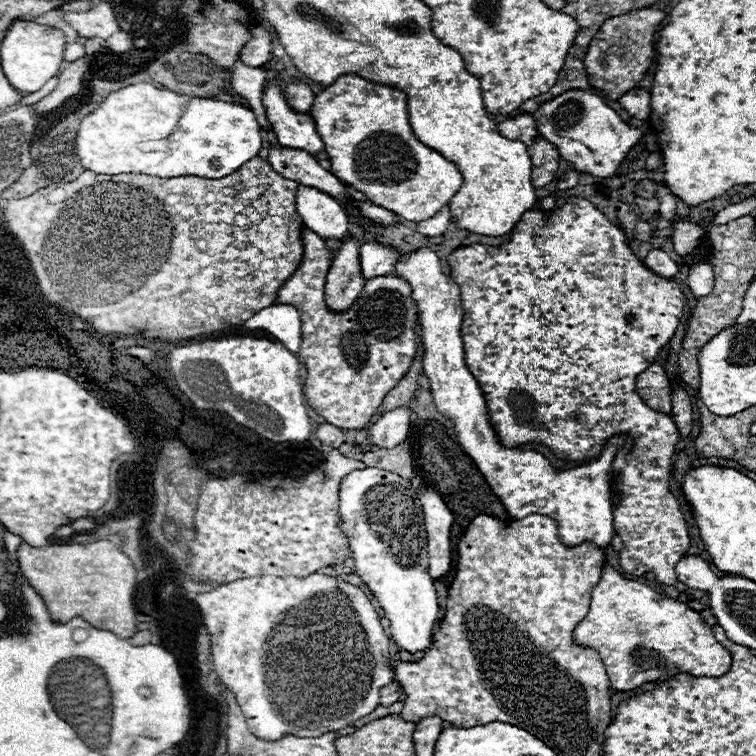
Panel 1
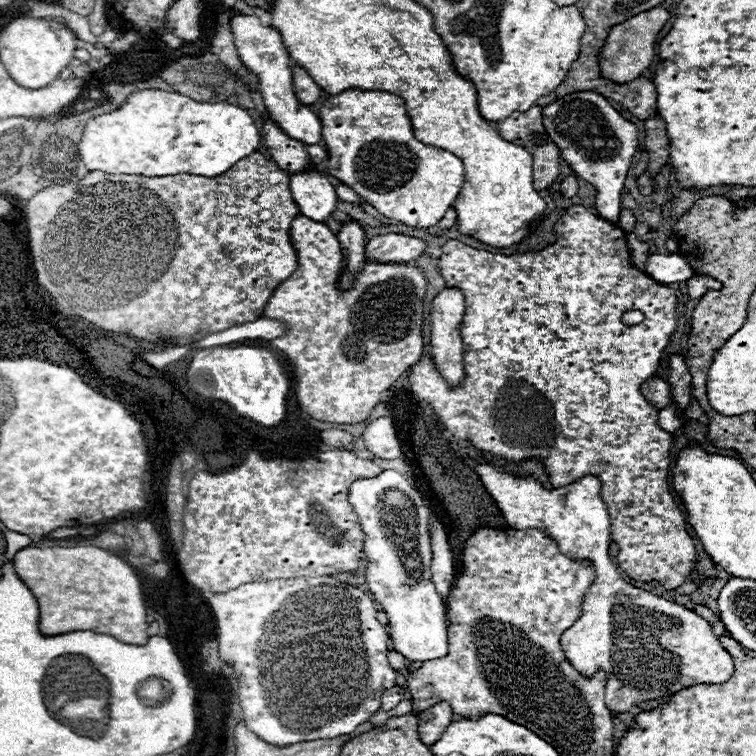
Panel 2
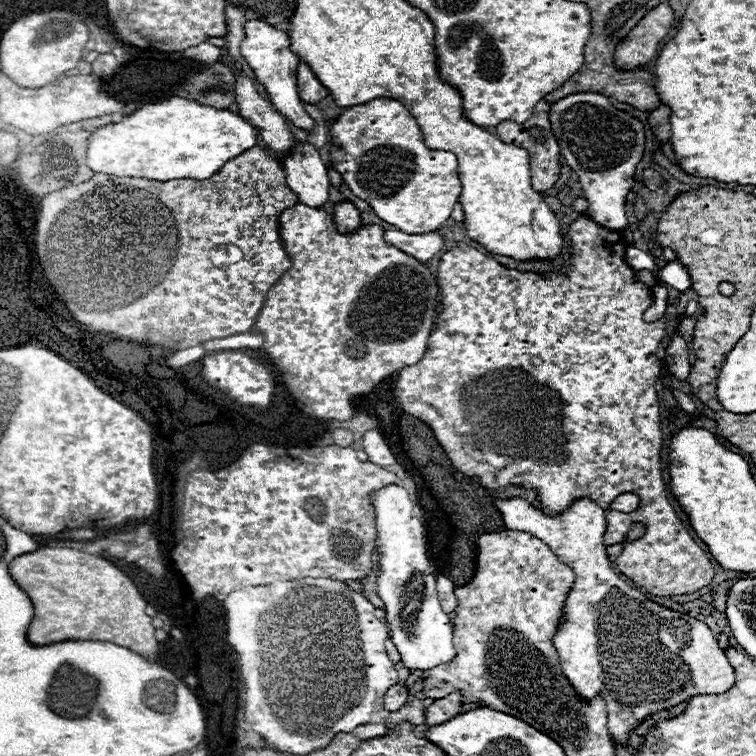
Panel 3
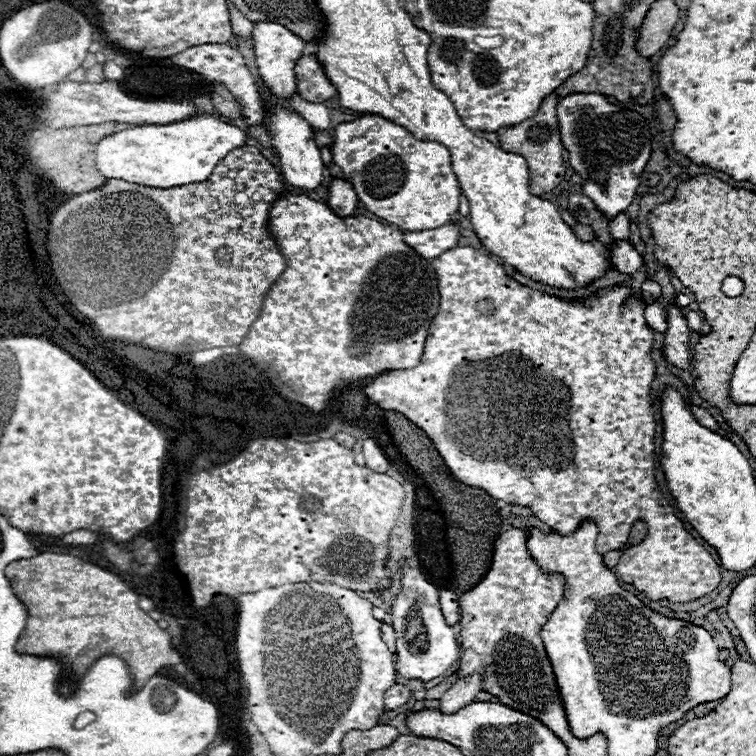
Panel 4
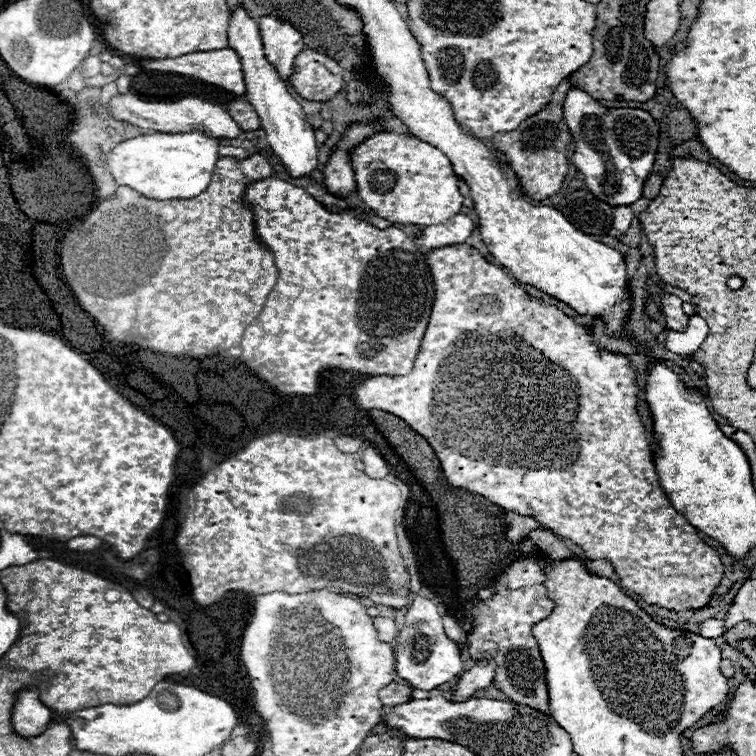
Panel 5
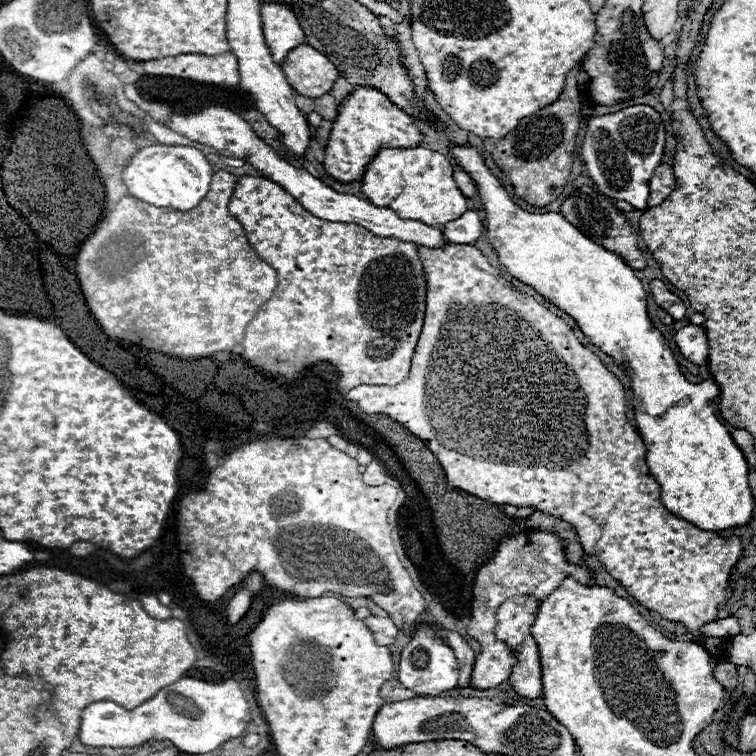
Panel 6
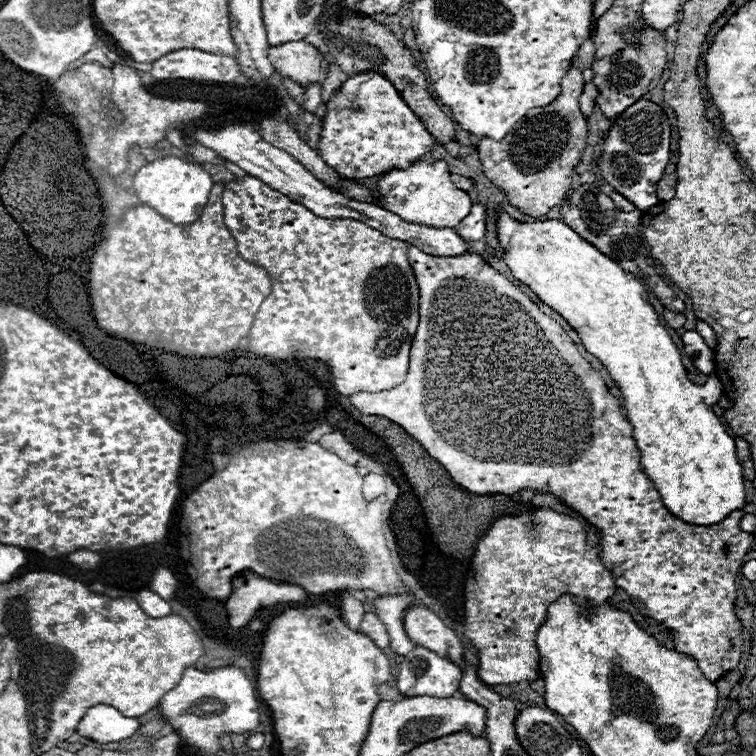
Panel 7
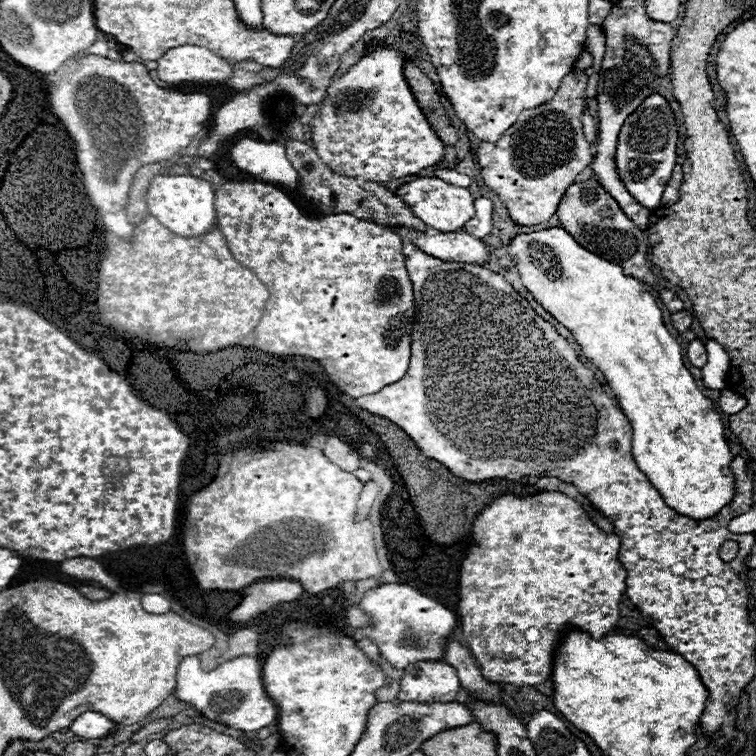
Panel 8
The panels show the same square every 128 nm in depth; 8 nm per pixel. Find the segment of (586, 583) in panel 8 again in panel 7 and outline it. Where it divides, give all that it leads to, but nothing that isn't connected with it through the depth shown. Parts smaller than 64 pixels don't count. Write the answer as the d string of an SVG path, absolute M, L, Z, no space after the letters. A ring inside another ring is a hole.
M534 508L522 516L502 516L480 540L470 572L466 578L466 620L464 636L478 650L478 678L480 682L494 684L514 684L514 682L532 682L540 676L538 668L538 648L536 648L536 630L546 620L546 608L564 592L572 592L578 598L590 598L596 604L608 602L614 594L616 584L610 570L604 568L598 548L586 546L586 530L580 522L566 514L556 514L552 510ZM510 616L516 622L512 634L506 632L504 620Z

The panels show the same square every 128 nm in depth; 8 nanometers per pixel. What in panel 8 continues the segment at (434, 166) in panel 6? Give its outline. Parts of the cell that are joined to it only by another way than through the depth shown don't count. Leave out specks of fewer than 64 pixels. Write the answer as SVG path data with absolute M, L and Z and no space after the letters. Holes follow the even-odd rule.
M436 176L426 178L414 178L408 184L402 184L396 194L404 198L404 204L410 206L412 214L420 218L426 226L436 230L460 230L464 222L468 222L474 216L474 198L466 188L452 186Z

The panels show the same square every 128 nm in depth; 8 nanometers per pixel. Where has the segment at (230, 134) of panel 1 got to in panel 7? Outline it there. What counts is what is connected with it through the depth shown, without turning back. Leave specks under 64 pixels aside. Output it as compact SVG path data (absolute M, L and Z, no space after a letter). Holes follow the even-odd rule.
M162 156L162 158L148 162L146 166L142 166L134 174L132 186L134 186L134 192L140 198L140 202L146 206L152 206L164 218L168 218L176 224L192 224L200 218L200 214L208 202L210 190L214 186L214 180L200 164L196 164L192 160L178 158L178 156Z

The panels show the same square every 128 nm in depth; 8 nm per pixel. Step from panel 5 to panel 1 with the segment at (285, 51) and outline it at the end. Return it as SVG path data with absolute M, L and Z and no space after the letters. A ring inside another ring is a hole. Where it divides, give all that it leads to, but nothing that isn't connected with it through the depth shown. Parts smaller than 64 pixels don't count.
M254 26L254 38L244 46L244 50L240 52L240 60L248 66L254 68L262 68L262 64L266 64L272 56L272 44L270 44L270 36L262 26ZM278 74L270 80L270 86L264 92L266 116L276 132L276 138L282 146L292 146L294 150L306 150L310 154L318 154L324 150L324 142L314 128L314 120L310 114L296 112L288 106L284 92L278 86Z

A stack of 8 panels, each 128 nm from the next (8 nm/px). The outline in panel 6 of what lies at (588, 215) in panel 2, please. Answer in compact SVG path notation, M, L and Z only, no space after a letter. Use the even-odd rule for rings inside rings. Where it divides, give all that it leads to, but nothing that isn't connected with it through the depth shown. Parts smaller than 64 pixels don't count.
M448 244L444 248L424 248L424 246L420 246L418 254L420 254L420 260L424 264L426 284L428 284L426 320L424 320L424 326L422 326L420 340L416 344L416 352L412 356L412 368L410 368L408 378L404 382L400 382L398 386L360 384L360 386L352 388L350 392L346 392L344 398L354 400L360 406L360 410L366 412L366 414L386 414L386 416L394 418L396 422L404 424L414 436L424 440L424 444L432 450L432 454L442 464L442 468L446 472L446 480L452 488L462 488L462 490L478 496L478 498L482 498L482 500L492 502L492 504L510 504L510 506L522 506L522 508L528 506L528 508L534 508L534 510L542 510L546 514L552 514L558 520L564 520L564 522L572 524L584 552L588 556L592 556L594 560L598 560L604 566L604 570L612 578L616 578L630 596L634 596L644 608L660 612L662 618L672 620L672 622L682 622L686 626L686 630L690 634L694 634L696 642L704 644L704 648L708 652L722 656L724 654L724 642L728 642L728 640L726 638L724 640L704 638L704 636L700 636L700 628L706 622L716 620L718 604L726 598L728 574L734 568L734 564L738 562L740 548L742 548L740 538L732 536L730 540L724 540L724 538L720 538L720 534L700 530L694 524L684 522L682 518L670 514L664 508L664 504L660 500L660 486L652 478L652 474L646 466L646 446L644 446L640 434L636 432L636 428L626 418L624 386L606 368L606 364L602 364L602 360L594 352L590 352L586 346L580 344L574 330L562 318L552 314L546 306L536 302L532 296L528 296L528 294L520 292L516 286L512 286L512 282L508 282L500 274L500 270L494 268L476 246L470 246L470 244L468 246L450 246Z

